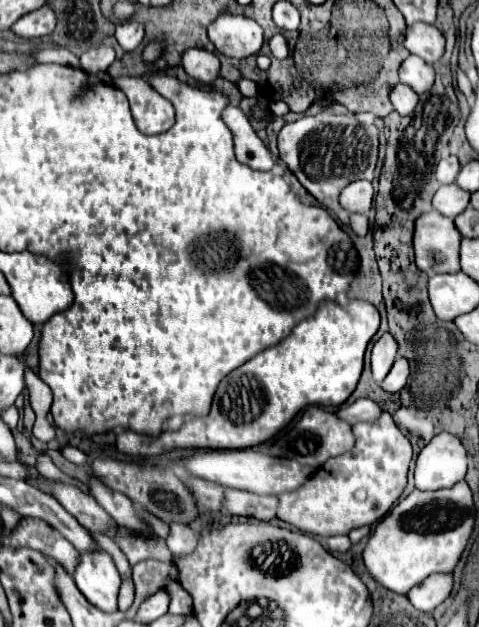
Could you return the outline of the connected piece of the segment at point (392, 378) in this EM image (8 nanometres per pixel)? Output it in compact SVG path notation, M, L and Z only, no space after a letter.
M398 356L396 362L394 362L394 366L392 366L392 370L384 378L382 388L386 392L398 392L398 390L402 390L406 386L408 376L410 376L410 364L408 364L408 360L404 356Z

